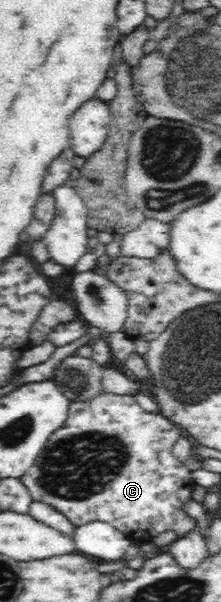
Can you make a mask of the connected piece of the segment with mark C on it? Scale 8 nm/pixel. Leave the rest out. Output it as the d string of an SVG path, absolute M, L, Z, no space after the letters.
M101 392L95 397L76 398L69 401L69 413L63 427L51 435L49 443L43 448L35 463L20 477L23 485L27 487L34 501L43 502L57 511L61 512L73 525L82 526L92 521L103 521L109 525L119 528L135 542L151 540L151 538L163 533L164 531L173 531L178 537L189 533L195 527L195 518L187 515L182 506L188 500L193 488L193 478L191 470L185 464L173 455L173 446L175 441L181 437L183 431L179 430L177 424L166 418L161 413L147 412L139 406L137 400L131 395L117 395Z

